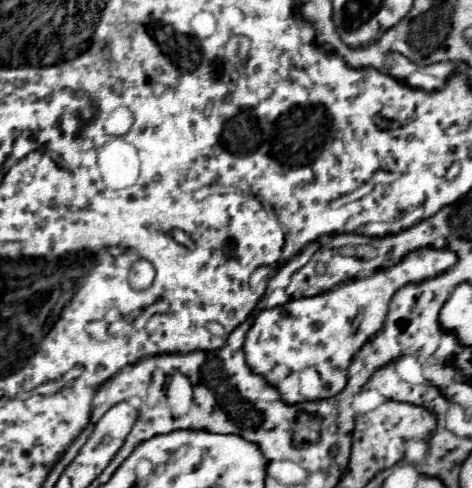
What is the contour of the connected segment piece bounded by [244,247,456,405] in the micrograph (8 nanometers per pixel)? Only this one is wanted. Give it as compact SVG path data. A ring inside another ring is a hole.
M426 247L426 249L418 249L418 251L408 253L406 259L402 259L398 265L390 267L388 271L376 271L374 275L370 275L366 279L348 281L348 283L344 283L332 291L320 293L316 297L290 299L288 303L284 303L280 307L264 309L254 319L254 323L246 335L246 343L244 343L246 361L252 367L252 371L260 373L270 385L274 385L280 391L282 399L290 405L334 397L346 387L348 367L350 367L352 357L360 351L360 347L366 341L370 341L374 335L378 335L382 331L392 295L402 285L416 281L414 275L418 275L418 281L422 281L426 277L434 277L434 275L444 273L454 263L456 263L456 255L452 251Z

